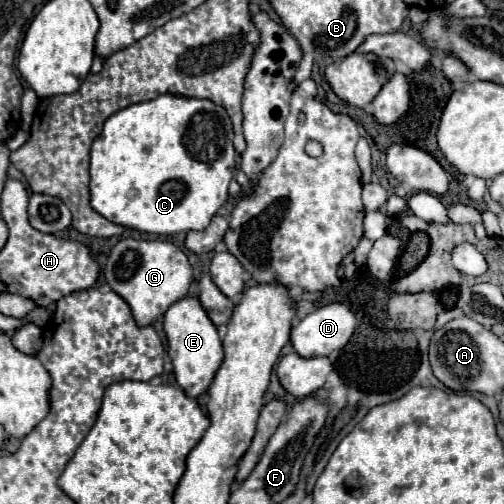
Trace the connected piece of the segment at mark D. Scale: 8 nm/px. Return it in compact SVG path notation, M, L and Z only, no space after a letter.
M331 302L307 314L291 328L291 344L301 356L329 356L347 344L355 324L357 318L351 308Z

